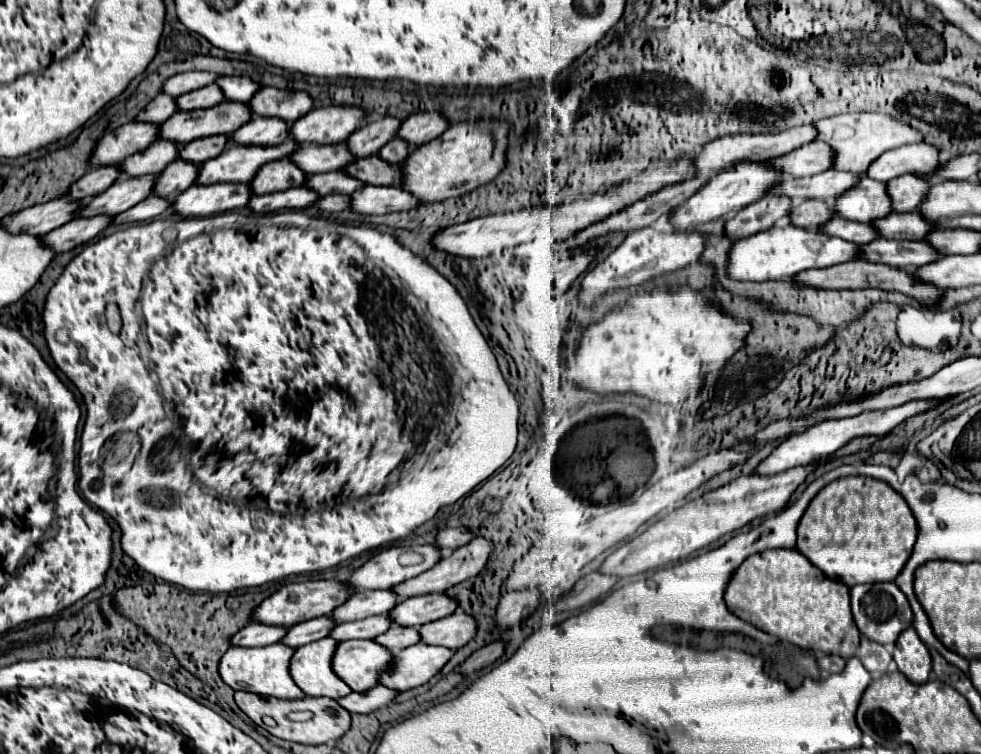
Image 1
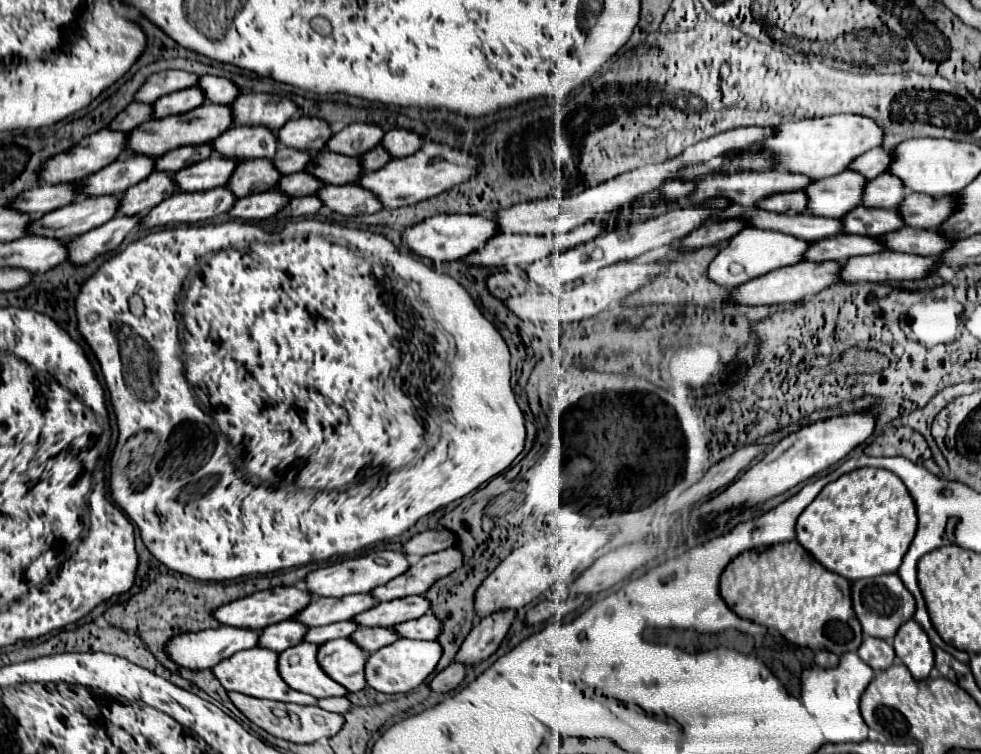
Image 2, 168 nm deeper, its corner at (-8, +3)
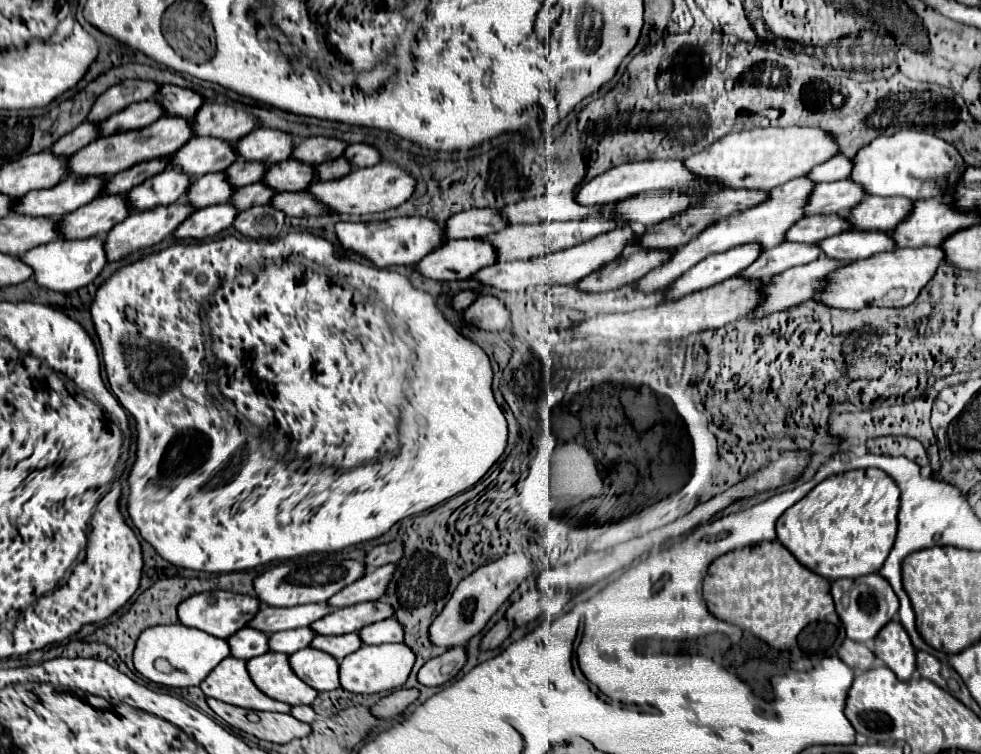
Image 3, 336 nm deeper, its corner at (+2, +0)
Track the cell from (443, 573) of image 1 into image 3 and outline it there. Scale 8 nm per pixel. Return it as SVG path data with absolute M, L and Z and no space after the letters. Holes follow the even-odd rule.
M380 566L372 572L366 572L362 578L358 578L356 582L348 584L346 588L342 588L340 592L336 592L326 604L328 608L336 610L336 608L344 608L344 606L352 606L358 602L368 602L368 600L378 600L384 594L384 588L388 584L388 576L392 576L392 568L390 566Z

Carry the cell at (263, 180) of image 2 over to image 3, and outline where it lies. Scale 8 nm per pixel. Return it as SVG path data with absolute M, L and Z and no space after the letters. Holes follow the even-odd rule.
M224 172L192 178L188 186L188 204L196 210L216 204L228 204L228 196L232 196L234 188L224 184Z

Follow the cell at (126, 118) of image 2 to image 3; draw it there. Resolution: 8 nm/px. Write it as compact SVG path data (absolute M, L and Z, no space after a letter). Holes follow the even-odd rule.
M80 124L72 132L64 134L58 142L54 142L48 148L48 152L52 152L54 156L72 156L72 152L78 152L80 148L84 148L86 144L90 144L96 138L94 128L96 124Z

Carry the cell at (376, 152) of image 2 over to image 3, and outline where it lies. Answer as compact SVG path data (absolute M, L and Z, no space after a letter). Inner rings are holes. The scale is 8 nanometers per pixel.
M342 156L336 158L336 160L328 160L328 162L322 162L318 166L314 166L314 172L316 172L316 178L318 180L334 180L334 178L342 178L350 172L350 164L348 160L344 160Z

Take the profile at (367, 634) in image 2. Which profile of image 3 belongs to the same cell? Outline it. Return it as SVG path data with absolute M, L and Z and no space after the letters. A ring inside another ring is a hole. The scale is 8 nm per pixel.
M342 634L342 636L314 636L312 648L318 648L330 656L334 656L338 662L356 652L360 648L360 636L356 634Z

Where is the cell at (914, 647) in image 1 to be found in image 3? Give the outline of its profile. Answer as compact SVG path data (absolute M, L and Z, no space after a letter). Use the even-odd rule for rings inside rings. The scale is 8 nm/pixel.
M890 620L874 638L874 654L900 680L910 680L916 670L916 650L898 620Z

